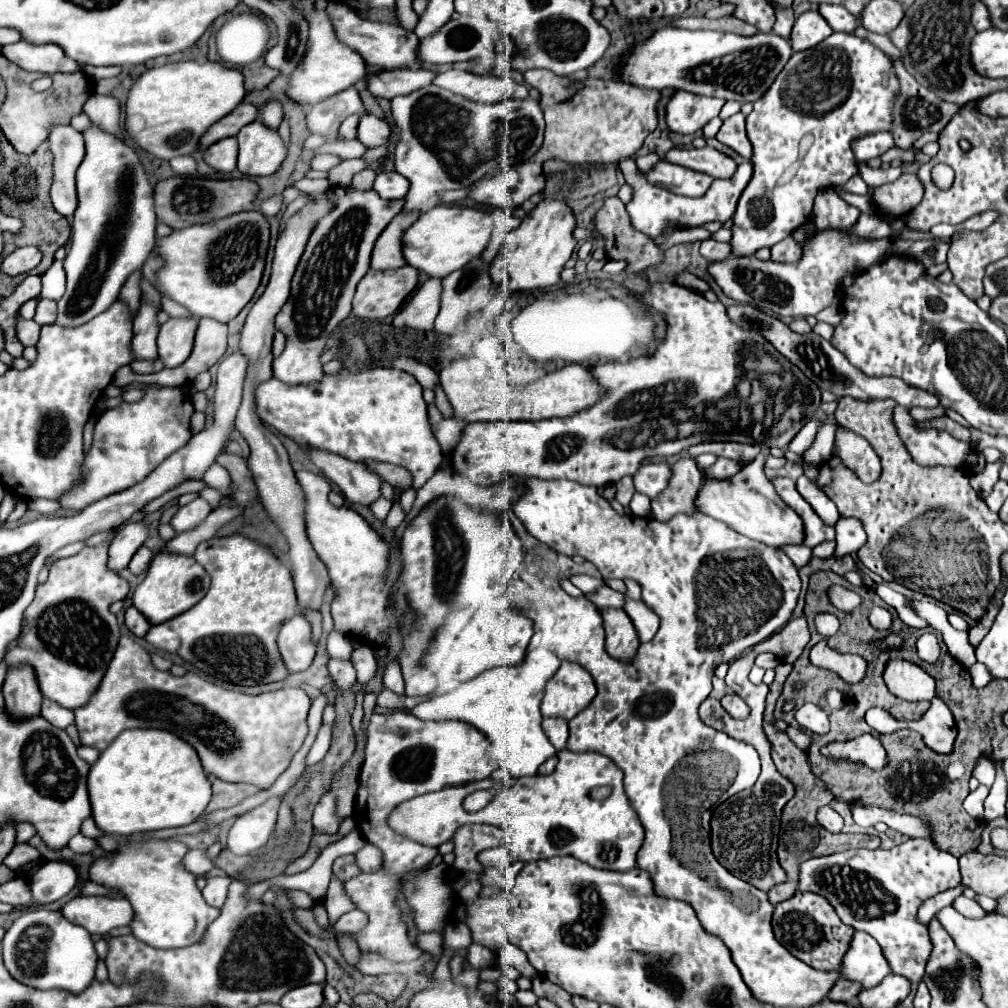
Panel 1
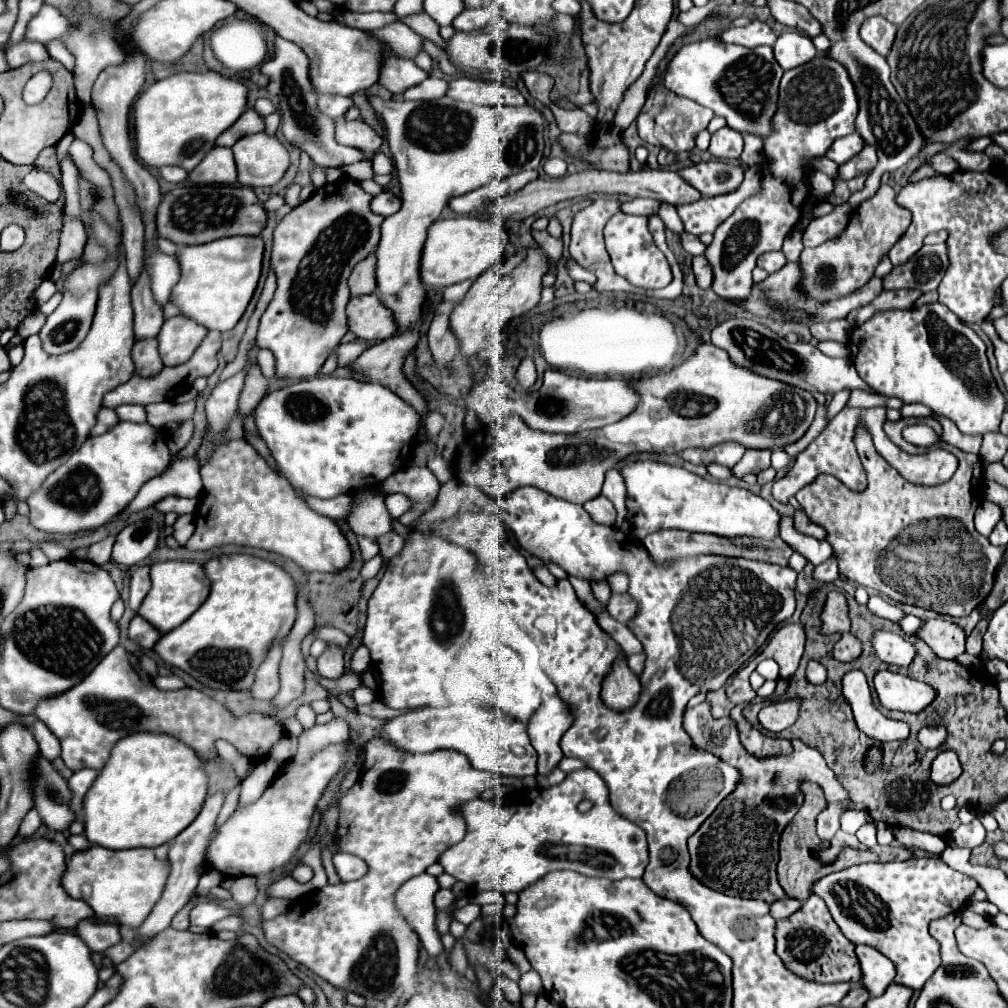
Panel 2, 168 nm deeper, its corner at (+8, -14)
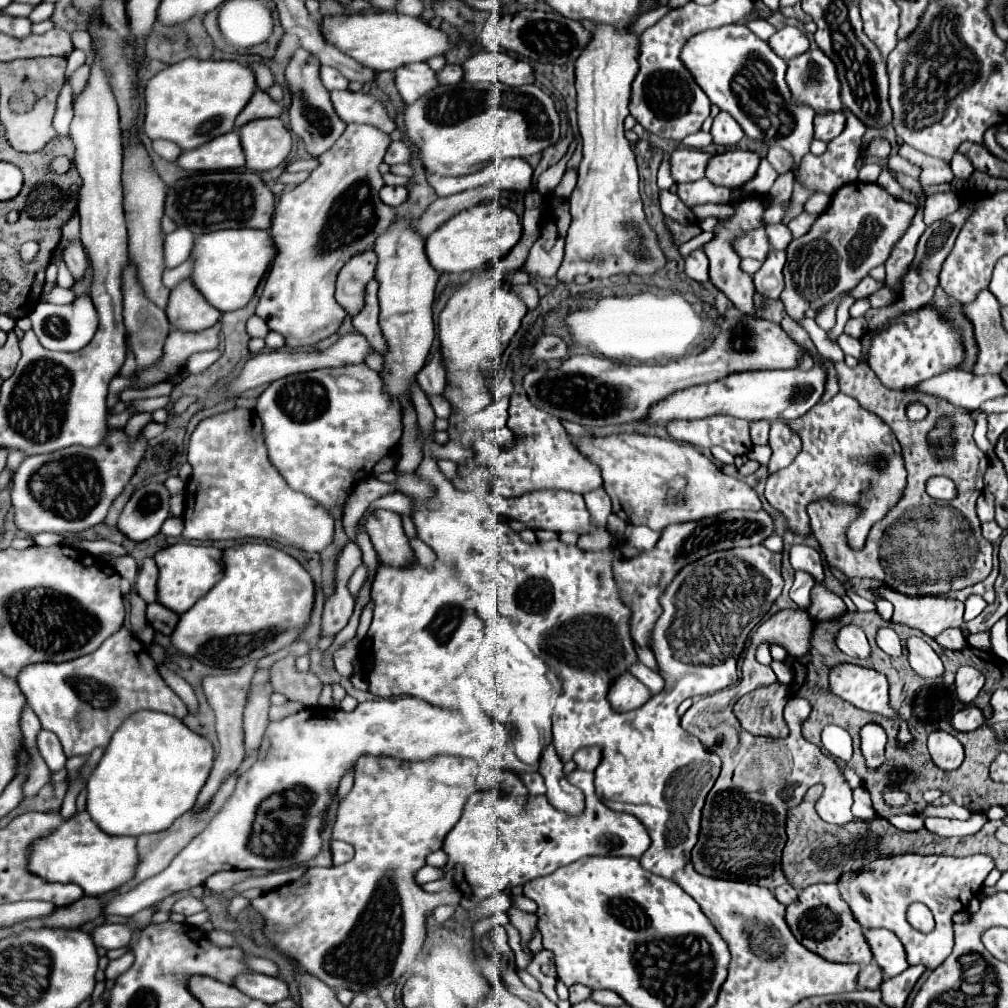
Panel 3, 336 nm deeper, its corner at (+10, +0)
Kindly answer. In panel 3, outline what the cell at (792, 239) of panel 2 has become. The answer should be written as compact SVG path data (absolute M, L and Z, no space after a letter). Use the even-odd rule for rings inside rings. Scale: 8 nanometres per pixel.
M782 223L766 225L766 233L768 233L768 241L770 241L772 249L778 249L778 251L784 251L786 245L790 245L790 241L792 241L790 229Z

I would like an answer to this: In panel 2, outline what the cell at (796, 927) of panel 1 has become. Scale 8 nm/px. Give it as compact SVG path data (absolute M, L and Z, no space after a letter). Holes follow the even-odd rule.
M810 895L810 899L784 921L776 925L776 953L784 961L788 969L808 981L816 983L838 983L850 981L858 983L862 977L860 961L854 953L854 943L848 941L836 921L832 919L826 903L818 895Z

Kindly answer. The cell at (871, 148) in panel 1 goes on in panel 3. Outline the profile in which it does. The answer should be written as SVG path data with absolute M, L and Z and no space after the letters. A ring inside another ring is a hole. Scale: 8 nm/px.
M826 113L814 117L814 137L820 141L830 143L838 133L842 133L842 127L846 125L844 113Z

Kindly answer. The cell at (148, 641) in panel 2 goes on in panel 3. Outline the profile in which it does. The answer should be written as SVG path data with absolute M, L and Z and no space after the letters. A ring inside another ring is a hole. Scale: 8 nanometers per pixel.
M150 603L146 607L146 619L148 619L150 627L154 627L154 631L158 631L162 635L170 635L178 623L178 613L166 609L160 603Z

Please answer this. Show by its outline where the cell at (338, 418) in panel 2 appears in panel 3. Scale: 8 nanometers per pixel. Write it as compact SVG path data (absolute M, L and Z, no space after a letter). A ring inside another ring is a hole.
M366 365L316 369L282 377L270 383L266 391L258 397L256 413L264 423L268 457L288 481L288 485L294 491L302 491L328 507L334 517L342 515L338 503L342 503L346 495L340 493L354 489L362 477L372 475L374 465L400 443L404 429L402 409L398 401L384 389L382 377Z

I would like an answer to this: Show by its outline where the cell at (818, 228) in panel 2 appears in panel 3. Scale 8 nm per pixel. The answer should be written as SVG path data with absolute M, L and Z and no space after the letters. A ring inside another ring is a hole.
M802 211L798 217L794 217L794 219L788 223L788 229L792 231L794 237L800 237L800 235L804 235L806 231L810 231L810 223L814 223L816 219L818 219L818 215L812 215L812 213Z

